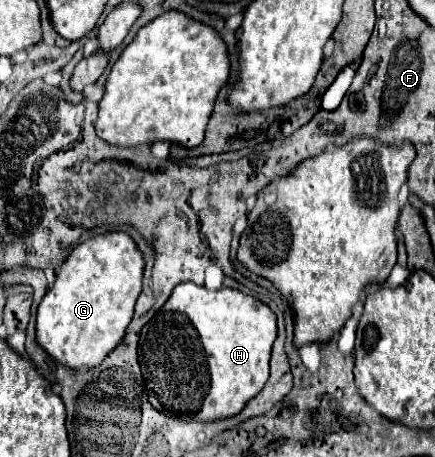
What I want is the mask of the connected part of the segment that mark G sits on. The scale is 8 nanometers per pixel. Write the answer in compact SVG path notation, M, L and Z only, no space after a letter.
M108 231L102 235L94 235L92 239L80 243L68 259L60 265L56 273L54 287L44 295L38 305L36 317L36 339L40 347L44 347L58 363L80 369L80 367L96 367L104 361L104 357L118 345L124 337L124 331L134 315L136 299L142 293L142 277L144 277L144 255L138 249L136 241L124 231Z

